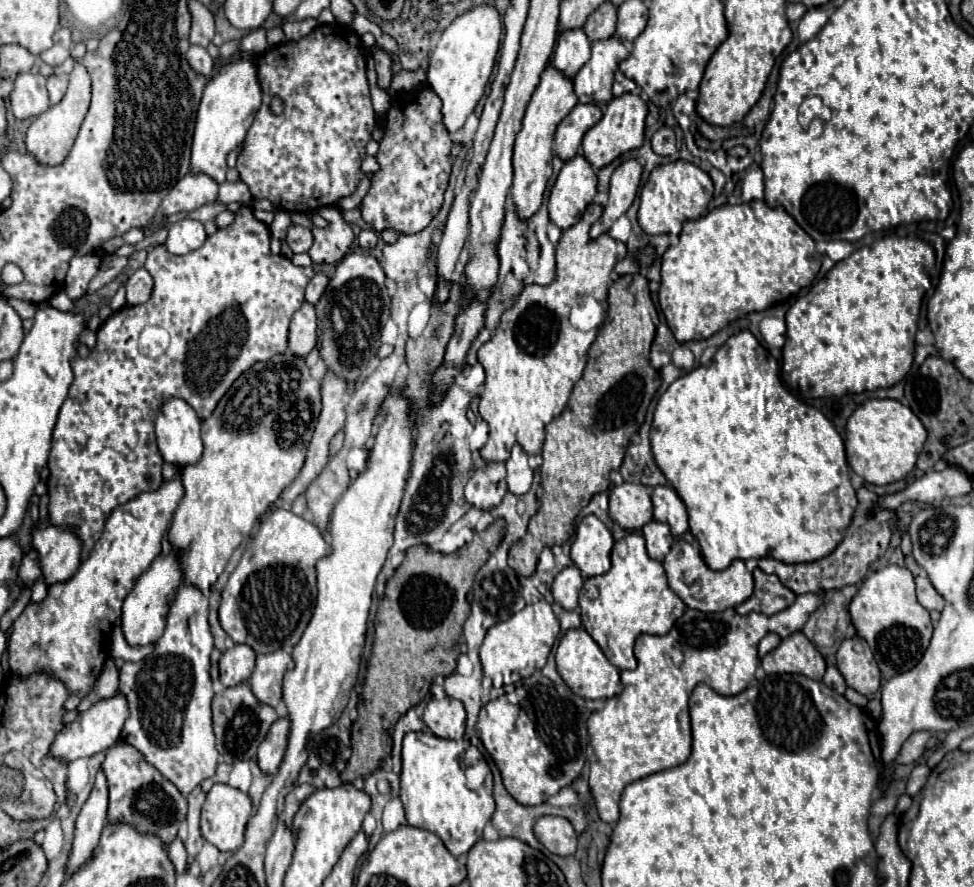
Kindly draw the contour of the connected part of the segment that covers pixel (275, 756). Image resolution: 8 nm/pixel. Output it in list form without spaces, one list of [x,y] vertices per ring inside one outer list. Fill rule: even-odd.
[[[287,717],[275,721],[259,745],[257,765],[265,775],[275,775],[275,767],[279,767],[279,759],[283,759],[283,743],[287,743]]]

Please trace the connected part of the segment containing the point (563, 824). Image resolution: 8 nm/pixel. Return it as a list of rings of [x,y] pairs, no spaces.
[[[541,817],[535,823],[535,837],[555,855],[573,855],[577,849],[577,833],[565,817]]]

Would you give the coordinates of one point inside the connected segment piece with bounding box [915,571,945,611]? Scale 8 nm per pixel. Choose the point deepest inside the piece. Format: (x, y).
(926, 595)

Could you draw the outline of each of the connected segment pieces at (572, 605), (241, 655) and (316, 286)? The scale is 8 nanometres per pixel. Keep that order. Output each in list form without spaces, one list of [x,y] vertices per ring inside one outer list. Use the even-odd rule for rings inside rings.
[[[565,567],[553,581],[551,585],[551,593],[553,599],[567,611],[577,609],[577,599],[579,599],[579,591],[583,587],[583,575],[577,567]]]
[[[235,645],[229,651],[223,651],[219,659],[219,673],[221,683],[225,687],[235,687],[251,677],[251,671],[255,669],[255,651],[247,645]]]
[[[317,273],[311,281],[309,281],[309,285],[307,285],[307,291],[305,291],[305,299],[309,301],[309,303],[317,303],[319,301],[319,297],[323,295],[323,291],[325,291],[325,287],[329,285],[329,277],[325,275],[325,273]]]

